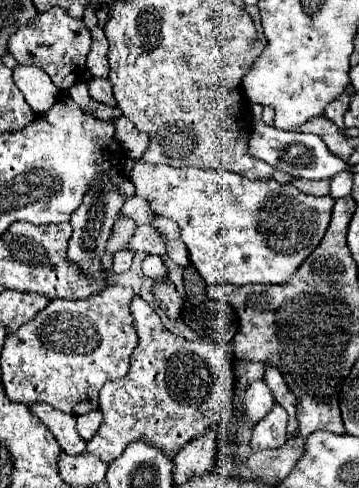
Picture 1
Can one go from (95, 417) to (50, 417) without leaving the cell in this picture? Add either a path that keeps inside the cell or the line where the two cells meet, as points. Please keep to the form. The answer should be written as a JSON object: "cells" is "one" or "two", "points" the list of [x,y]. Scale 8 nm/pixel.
{"cells":"two","points":[[76,416],[78,434],[80,435],[80,438],[82,438],[82,440],[85,440],[87,443]]}

